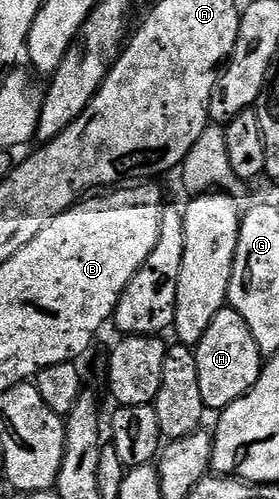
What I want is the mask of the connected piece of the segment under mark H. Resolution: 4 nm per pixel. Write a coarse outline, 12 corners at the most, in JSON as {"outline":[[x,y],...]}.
{"outline":[[220,309],[195,347],[206,410],[259,379],[263,355],[243,319]]}

